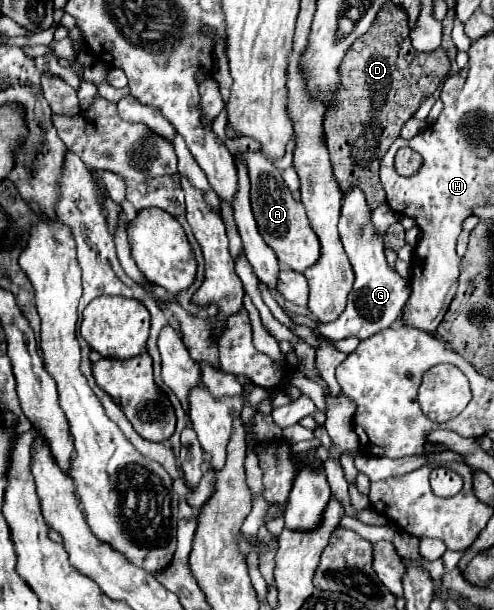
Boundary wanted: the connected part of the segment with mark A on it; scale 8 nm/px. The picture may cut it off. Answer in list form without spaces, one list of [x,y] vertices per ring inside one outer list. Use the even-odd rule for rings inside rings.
[[[247,151],[239,157],[243,165],[247,167],[249,181],[251,181],[251,207],[253,215],[259,227],[261,237],[265,243],[275,251],[281,265],[287,265],[287,269],[303,273],[305,269],[313,267],[317,259],[321,257],[321,243],[315,235],[315,231],[309,225],[309,219],[305,215],[305,209],[301,203],[297,203],[291,195],[291,191],[285,187],[281,171],[265,161],[265,157],[259,151]]]

